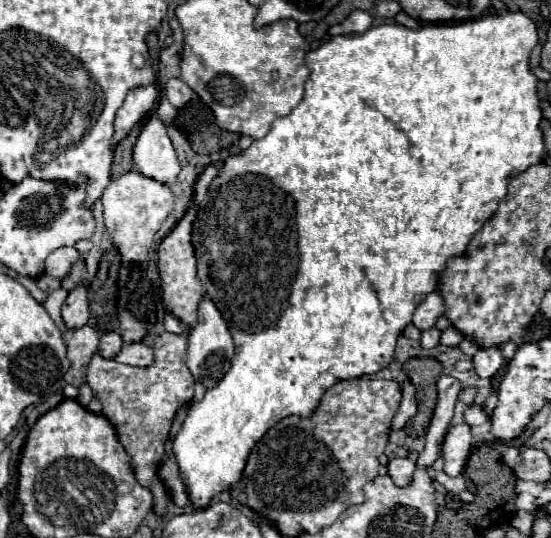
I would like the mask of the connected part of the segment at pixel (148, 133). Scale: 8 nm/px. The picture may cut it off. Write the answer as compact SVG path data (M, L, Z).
M156 115L146 123L134 145L134 165L146 177L162 181L170 187L176 183L180 163L166 125Z

